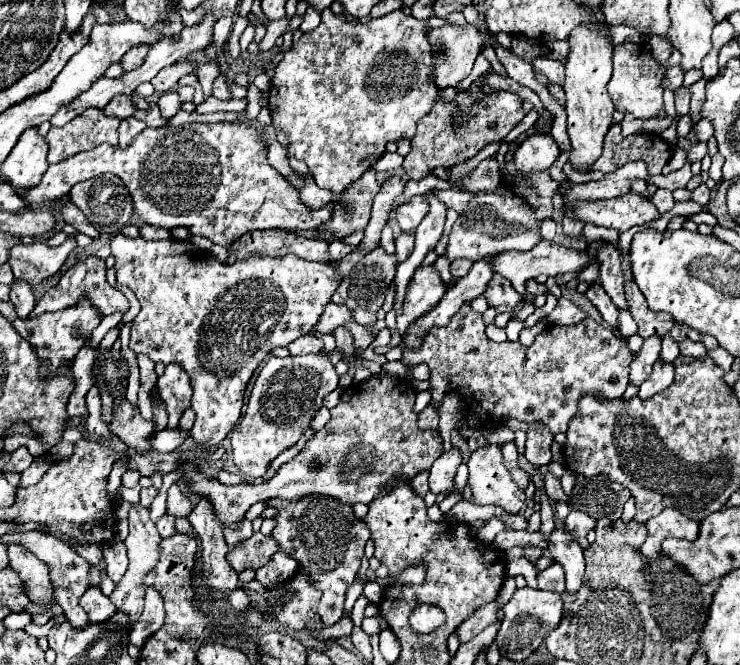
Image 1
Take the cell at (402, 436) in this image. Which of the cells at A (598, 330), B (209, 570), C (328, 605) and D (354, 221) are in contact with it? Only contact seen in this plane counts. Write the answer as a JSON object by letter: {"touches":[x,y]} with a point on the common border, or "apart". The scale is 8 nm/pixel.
{"A":{"touches":[423,429]},"B":{"touches":[213,511]},"C":{"touches":[308,496]},"D":"apart"}

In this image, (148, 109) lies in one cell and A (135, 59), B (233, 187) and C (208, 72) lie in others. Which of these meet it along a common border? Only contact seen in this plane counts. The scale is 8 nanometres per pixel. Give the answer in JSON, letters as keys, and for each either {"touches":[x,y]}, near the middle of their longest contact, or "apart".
{"A":"apart","B":{"touches":[155,127]},"C":"apart"}

